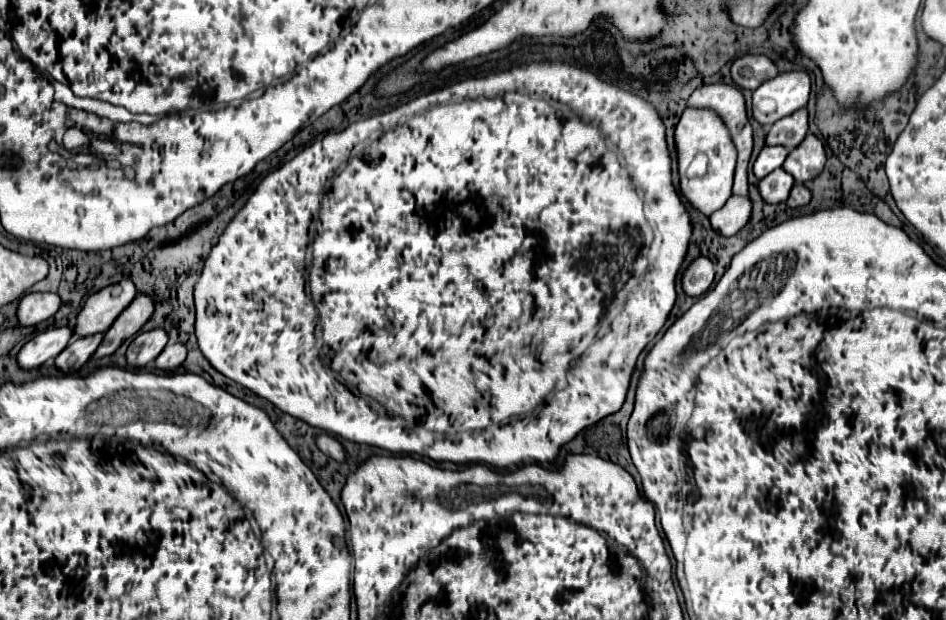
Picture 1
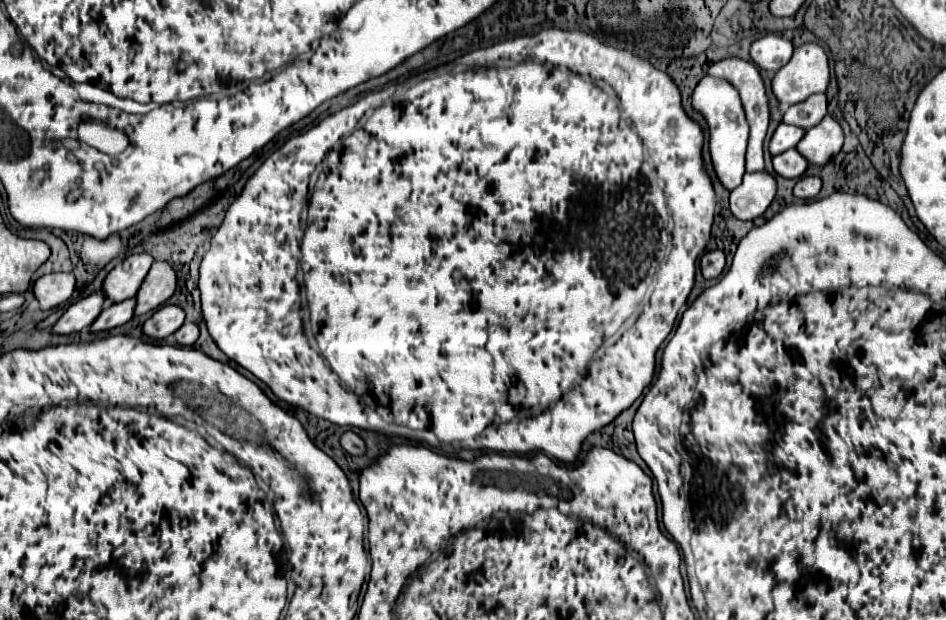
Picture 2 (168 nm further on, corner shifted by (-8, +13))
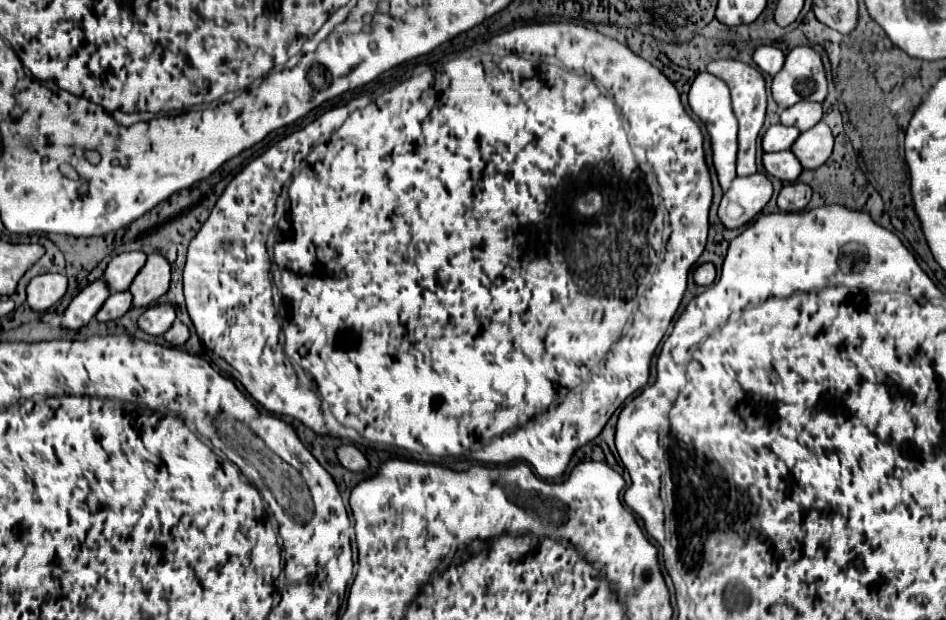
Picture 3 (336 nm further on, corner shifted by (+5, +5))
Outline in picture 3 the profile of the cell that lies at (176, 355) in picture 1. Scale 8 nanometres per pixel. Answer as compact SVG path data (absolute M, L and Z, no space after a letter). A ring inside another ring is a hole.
M178 319L174 321L174 325L164 333L164 339L172 345L172 347L180 347L180 345L184 345L186 341L188 341L188 327L184 325L184 323L180 323Z

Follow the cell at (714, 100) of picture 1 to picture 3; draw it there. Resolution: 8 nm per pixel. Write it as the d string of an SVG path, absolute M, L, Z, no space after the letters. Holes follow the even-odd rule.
M736 59L712 61L706 71L720 77L722 81L726 81L726 85L732 93L732 107L734 107L734 115L740 125L740 131L738 131L738 175L754 175L756 173L756 139L758 139L758 133L764 123L764 115L766 115L764 79L758 69L754 69L742 61L736 61Z

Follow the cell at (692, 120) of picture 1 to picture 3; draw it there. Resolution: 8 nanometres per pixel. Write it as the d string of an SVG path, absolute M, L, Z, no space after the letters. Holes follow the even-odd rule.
M700 73L688 91L688 105L690 105L692 113L706 125L706 131L710 135L710 147L712 147L712 165L716 169L718 183L720 183L722 191L728 191L730 181L736 177L736 147L738 147L738 143L736 143L738 123L732 113L730 91L722 79L714 77L710 73Z

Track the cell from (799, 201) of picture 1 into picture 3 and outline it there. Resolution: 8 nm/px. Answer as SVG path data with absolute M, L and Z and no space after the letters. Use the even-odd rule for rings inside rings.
M790 183L782 187L778 195L778 207L782 211L802 211L812 197L812 189L806 183Z

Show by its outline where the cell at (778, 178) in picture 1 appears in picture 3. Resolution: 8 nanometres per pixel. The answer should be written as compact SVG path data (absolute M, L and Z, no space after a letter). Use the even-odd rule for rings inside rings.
M778 151L778 153L764 153L762 157L762 165L764 169L784 181L784 183L792 183L798 179L798 175L802 173L802 165L798 163L798 159L794 157L792 151Z

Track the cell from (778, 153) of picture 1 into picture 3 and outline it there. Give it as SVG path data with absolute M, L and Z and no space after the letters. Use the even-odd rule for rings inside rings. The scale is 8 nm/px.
M772 125L764 137L762 137L762 149L766 153L776 153L776 151L786 151L792 147L792 143L798 139L800 131L796 127L784 127L784 125Z

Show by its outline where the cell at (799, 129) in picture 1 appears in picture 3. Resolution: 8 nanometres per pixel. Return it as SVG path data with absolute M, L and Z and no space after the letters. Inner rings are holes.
M800 101L800 103L796 103L790 109L784 109L780 113L780 123L782 125L796 127L802 133L812 129L820 119L822 119L822 105L812 103L812 101Z

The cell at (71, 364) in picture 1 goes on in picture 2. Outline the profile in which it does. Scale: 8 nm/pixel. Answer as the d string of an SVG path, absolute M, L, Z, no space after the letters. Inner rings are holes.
M135 297L113 303L101 311L101 315L91 325L91 331L109 331L113 327L119 327L133 317L133 311L135 311Z

